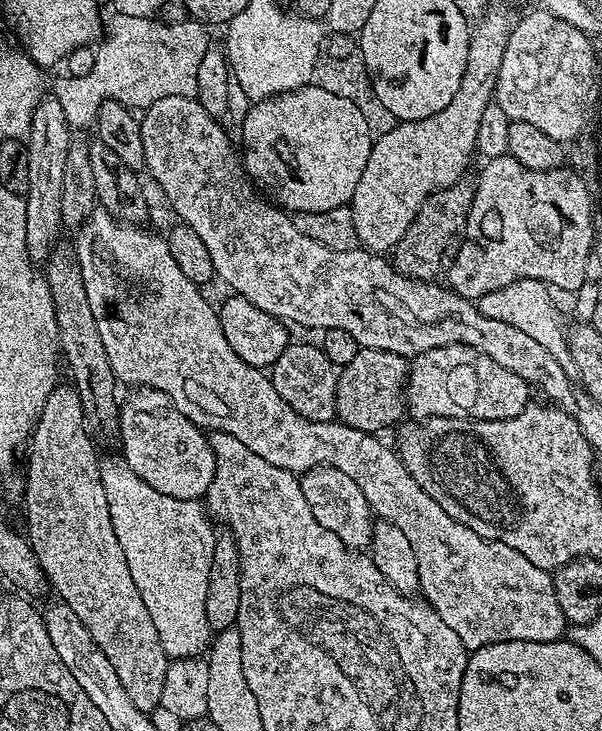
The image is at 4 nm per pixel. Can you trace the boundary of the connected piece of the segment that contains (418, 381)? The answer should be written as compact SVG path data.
M451 344L450 346L438 346L434 350L426 350L422 354L418 354L410 364L410 367L408 369L408 383L406 385L406 408L407 411L410 413L413 412L413 417L415 417L416 420L427 420L430 416L453 416L454 418L462 418L463 420L505 420L506 418L510 418L514 415L514 410L520 406L522 406L522 402L526 398L526 391L524 392L524 388L526 388L525 381L520 379L520 376L518 374L514 374L514 370L506 370L506 366L498 366L498 362L494 362L494 358L489 358L486 354L482 354L478 350L474 350L470 346L466 346L465 344Z

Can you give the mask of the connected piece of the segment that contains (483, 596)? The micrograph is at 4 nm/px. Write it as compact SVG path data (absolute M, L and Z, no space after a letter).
M105 209L93 216L86 226L80 226L75 233L77 236L76 240L74 239L74 249L78 258L78 266L82 270L82 286L86 286L86 298L90 301L90 310L98 322L98 331L104 343L106 355L110 358L110 366L121 385L132 384L128 386L153 388L166 394L172 399L178 411L186 414L186 418L193 420L199 428L212 432L234 434L234 438L238 438L238 442L244 443L248 449L254 450L254 454L258 454L258 458L266 458L266 462L270 462L274 466L282 466L282 470L287 472L303 474L318 466L330 466L342 470L342 474L347 474L358 485L358 490L362 490L362 494L368 505L372 507L373 513L379 519L398 526L398 530L402 530L402 534L406 534L410 546L414 546L414 558L418 558L418 578L420 579L420 592L423 599L435 610L438 618L442 618L442 622L446 622L446 626L450 626L450 630L454 630L454 634L458 634L458 638L462 638L462 646L466 646L469 650L475 650L487 644L506 642L506 636L513 636L513 634L519 638L523 637L526 632L526 617L524 618L524 616L532 612L529 607L531 600L534 602L536 610L543 609L546 605L547 609L560 611L560 603L556 597L556 582L549 573L538 570L538 566L534 566L534 562L530 562L530 558L522 558L522 554L518 554L518 550L513 550L510 546L497 540L482 538L478 534L474 534L474 530L462 526L462 522L454 522L454 518L450 518L450 514L446 514L446 510L442 510L442 506L438 506L438 502L434 502L434 498L430 498L430 494L426 494L426 490L422 490L422 486L418 486L418 482L414 482L410 470L406 470L406 466L400 460L399 451L395 447L387 448L380 441L379 435L354 430L335 419L326 422L307 420L302 418L302 414L298 414L298 410L294 410L286 402L282 402L278 390L274 390L271 375L267 371L250 367L246 362L242 362L242 358L238 358L238 354L234 354L234 346L230 346L230 342L226 342L226 334L224 327L220 324L217 309L211 308L207 298L200 293L203 291L197 284L186 278L181 270L178 270L178 265L174 262L173 255L170 254L167 239L163 235L159 236L156 232L147 232L148 230L147 227L138 224L123 224L120 220L113 220L112 215Z

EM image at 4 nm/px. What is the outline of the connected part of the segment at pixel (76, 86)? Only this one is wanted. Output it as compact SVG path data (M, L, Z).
M116 12L116 24L107 25L105 35L96 48L96 65L85 76L68 76L57 86L54 96L59 100L62 110L73 129L95 125L99 107L107 100L116 100L131 110L143 110L150 107L158 98L171 96L196 96L198 90L198 66L203 55L210 47L208 32L203 23L192 18L183 18L177 24L163 24L160 18L150 16L127 16Z

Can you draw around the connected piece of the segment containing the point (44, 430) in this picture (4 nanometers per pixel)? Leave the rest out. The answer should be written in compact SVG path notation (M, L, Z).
M59 383L51 392L30 437L28 472L26 471L24 476L25 492L22 497L28 522L26 535L53 593L59 595L57 597L61 603L70 606L86 626L94 642L98 642L102 654L110 658L110 666L114 666L118 679L122 681L126 695L134 701L134 706L152 714L160 708L163 682L170 658L162 650L162 642L158 642L158 630L147 613L146 604L142 602L138 588L134 586L126 556L121 543L118 542L118 536L114 534L110 508L102 485L102 462L100 457L98 458L97 445L85 422L81 399L78 398L73 385L65 384Z

